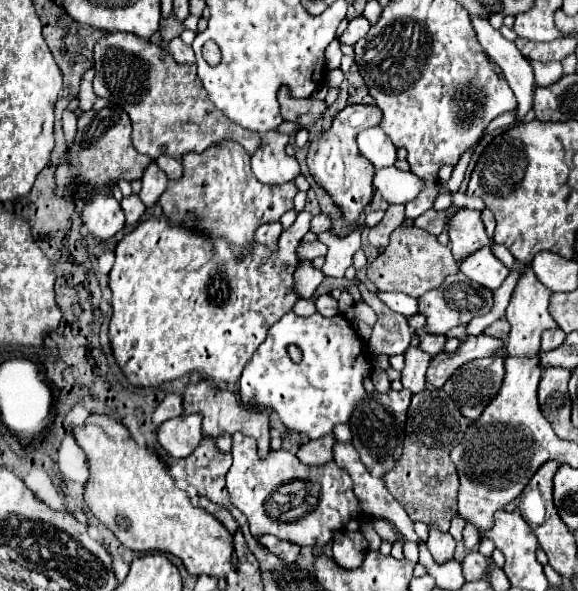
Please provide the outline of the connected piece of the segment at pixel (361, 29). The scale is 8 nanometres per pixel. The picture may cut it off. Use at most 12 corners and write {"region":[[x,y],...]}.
{"region":[[356,17],[348,23],[340,35],[342,45],[354,45],[370,29],[364,17]]}

